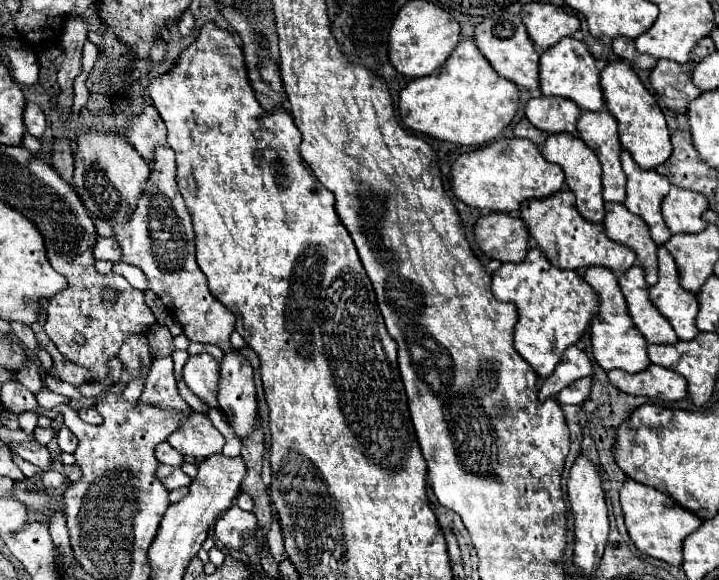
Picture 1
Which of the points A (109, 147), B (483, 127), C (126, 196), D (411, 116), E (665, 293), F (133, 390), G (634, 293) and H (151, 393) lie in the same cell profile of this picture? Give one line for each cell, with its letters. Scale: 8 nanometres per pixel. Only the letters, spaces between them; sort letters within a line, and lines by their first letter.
A C
B D
E
F
G
H

